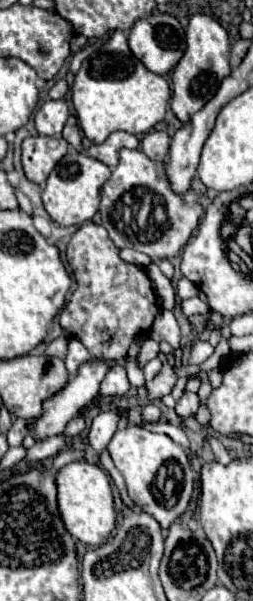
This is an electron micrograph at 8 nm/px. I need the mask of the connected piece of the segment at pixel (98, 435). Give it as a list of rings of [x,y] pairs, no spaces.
[[[110,409],[110,411],[102,411],[94,417],[92,425],[90,425],[90,433],[88,433],[88,443],[90,447],[100,455],[108,441],[114,437],[114,433],[118,431],[118,421],[120,421],[120,411],[118,409]]]

